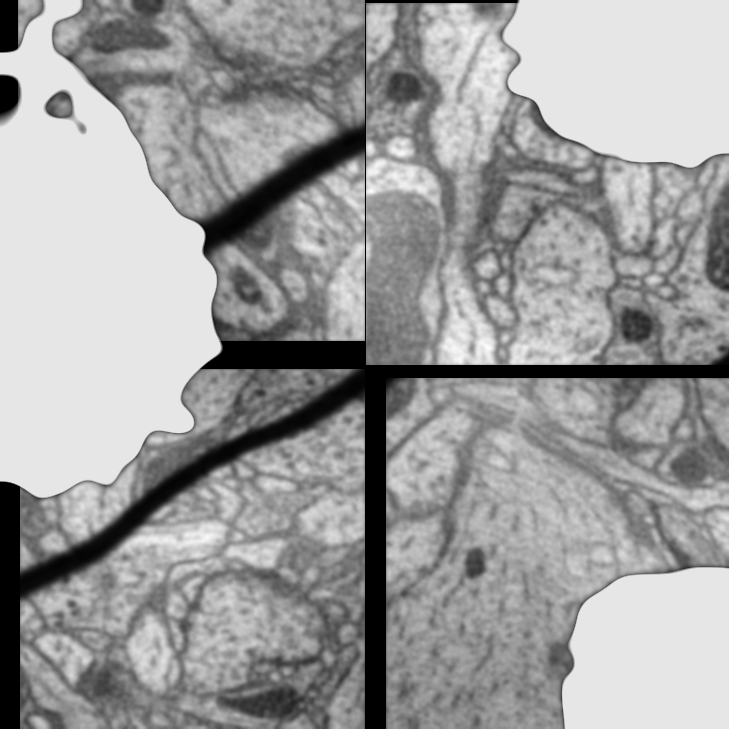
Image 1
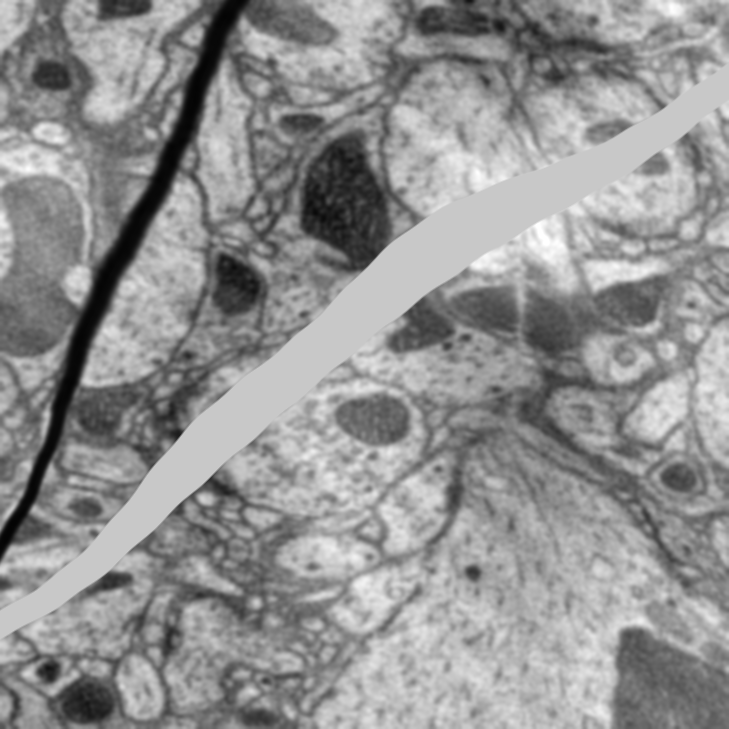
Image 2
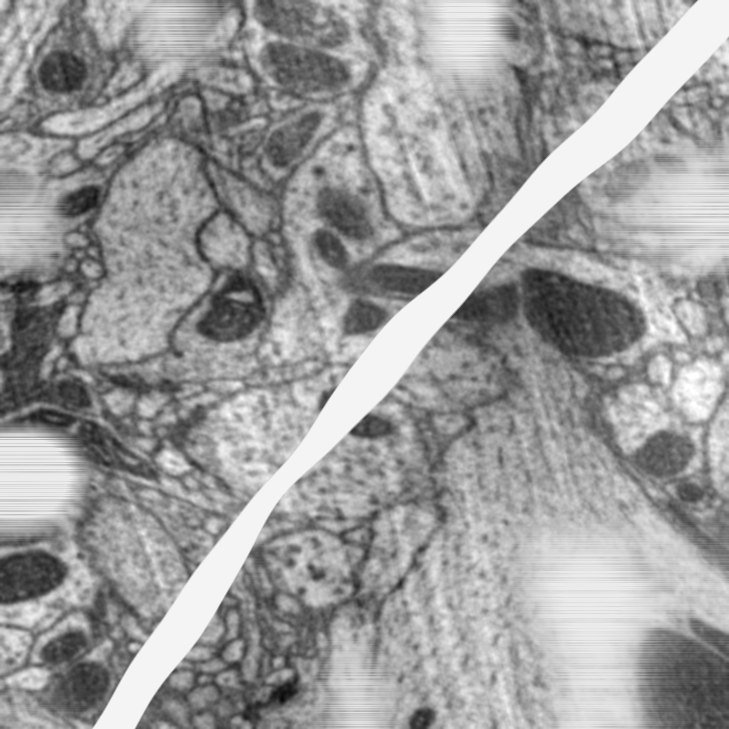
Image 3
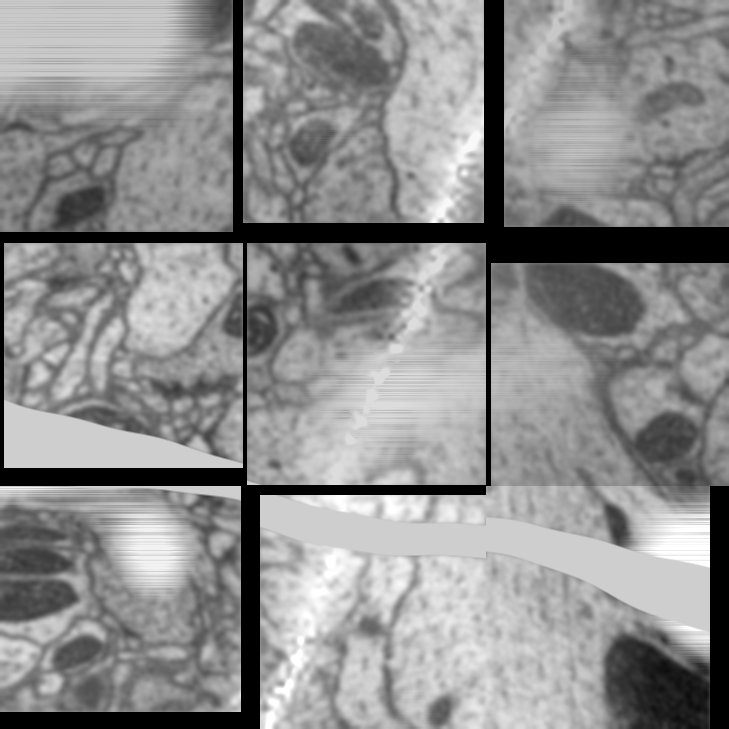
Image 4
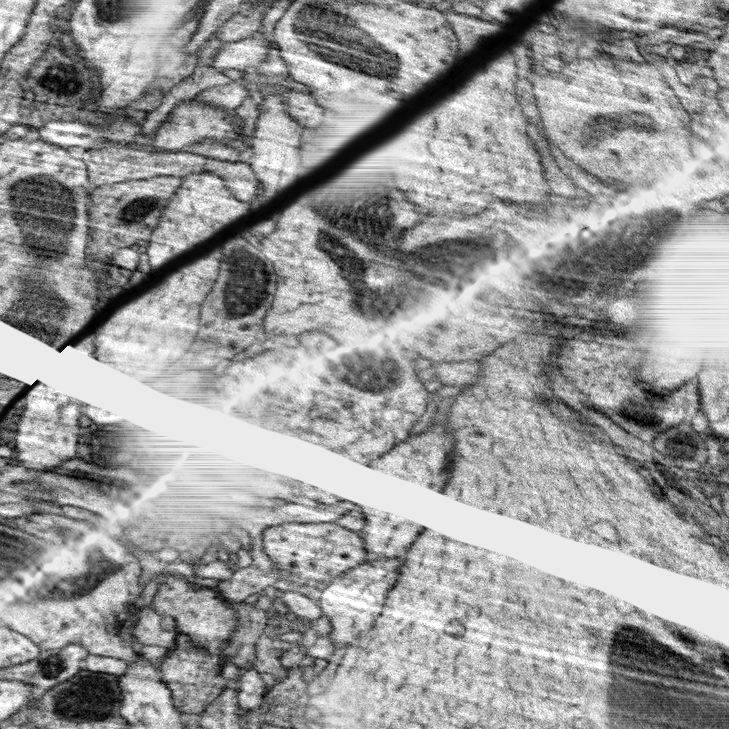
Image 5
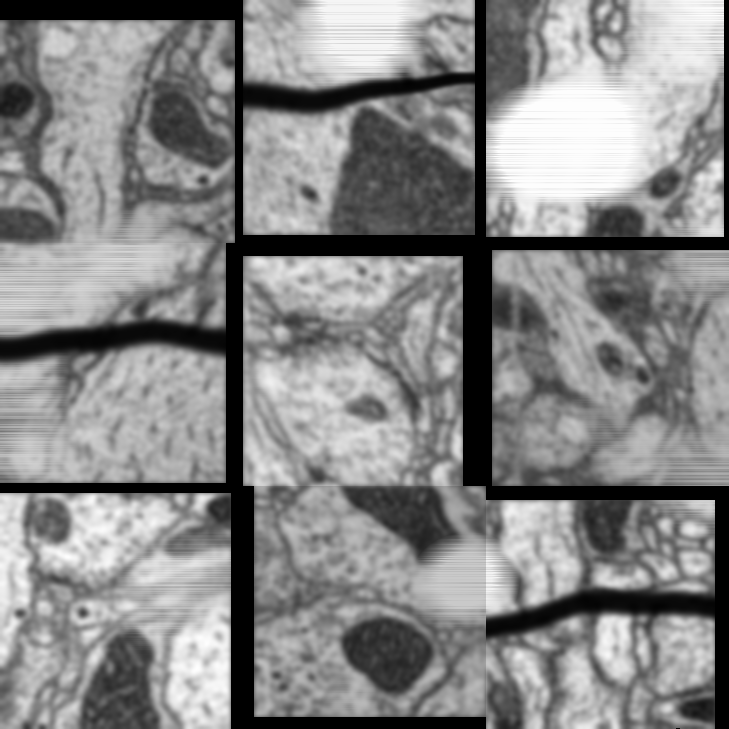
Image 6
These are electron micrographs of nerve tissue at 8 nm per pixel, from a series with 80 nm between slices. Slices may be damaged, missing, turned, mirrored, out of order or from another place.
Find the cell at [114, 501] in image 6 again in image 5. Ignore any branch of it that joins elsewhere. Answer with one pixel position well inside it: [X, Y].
[376, 65]

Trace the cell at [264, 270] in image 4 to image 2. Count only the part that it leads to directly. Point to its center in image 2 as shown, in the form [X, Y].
[225, 174]

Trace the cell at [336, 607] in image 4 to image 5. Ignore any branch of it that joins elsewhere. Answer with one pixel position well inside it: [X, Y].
[313, 553]

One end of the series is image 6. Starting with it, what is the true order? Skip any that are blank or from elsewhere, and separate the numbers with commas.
6, 1, 2, 5, 3, 4

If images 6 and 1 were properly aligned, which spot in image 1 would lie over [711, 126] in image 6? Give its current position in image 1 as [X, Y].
[261, 387]

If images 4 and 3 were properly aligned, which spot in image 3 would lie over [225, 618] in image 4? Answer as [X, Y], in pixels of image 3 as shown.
[248, 611]

